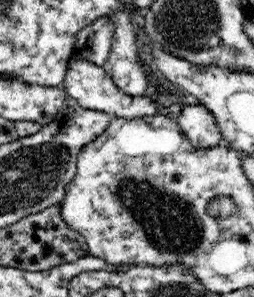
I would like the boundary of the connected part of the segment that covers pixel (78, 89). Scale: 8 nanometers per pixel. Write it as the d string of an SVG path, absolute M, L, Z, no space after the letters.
M84 57L70 58L62 87L69 97L76 99L79 106L84 107L86 110L105 112L112 118L131 120L157 115L158 108L155 106L155 99L149 95L131 96L123 92L103 67L97 66L96 63Z

